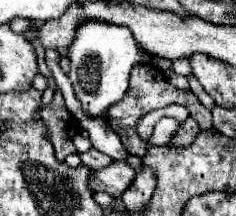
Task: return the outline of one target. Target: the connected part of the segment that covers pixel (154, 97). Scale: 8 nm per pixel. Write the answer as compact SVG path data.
M136 64L136 66L132 68L132 74L130 74L130 88L128 88L128 92L124 94L124 98L122 98L120 102L116 102L116 104L110 106L108 124L110 124L110 128L120 136L122 144L126 144L126 148L128 148L130 154L142 156L142 154L146 152L146 146L142 146L142 138L140 138L138 132L136 132L138 120L140 120L142 116L146 116L148 112L158 110L158 108L166 108L166 106L170 106L170 104L182 104L182 106L186 106L188 112L190 112L190 116L198 122L200 130L212 128L212 112L210 112L208 108L204 108L204 106L200 104L200 100L198 100L192 92L184 92L184 90L174 88L174 86L164 78L164 74L162 74L158 68L154 68L154 66L150 66L150 64Z

